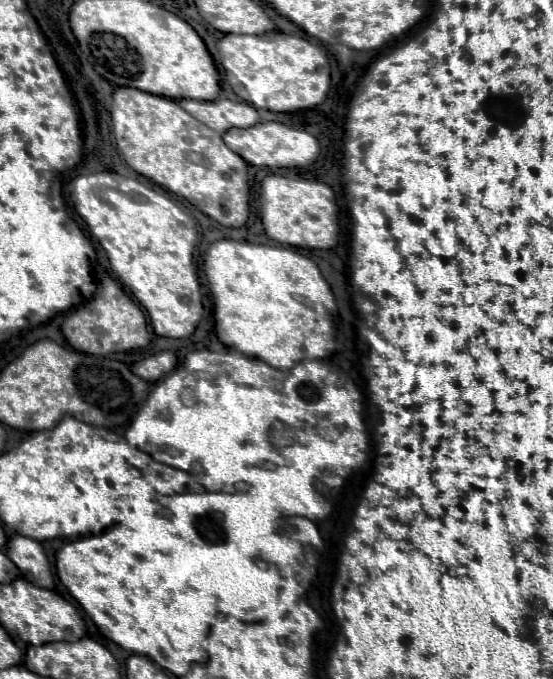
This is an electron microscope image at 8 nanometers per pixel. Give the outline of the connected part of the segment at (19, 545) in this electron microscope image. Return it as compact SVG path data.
M13 536L7 544L7 556L17 564L23 578L39 588L53 588L53 576L43 546L27 536Z

